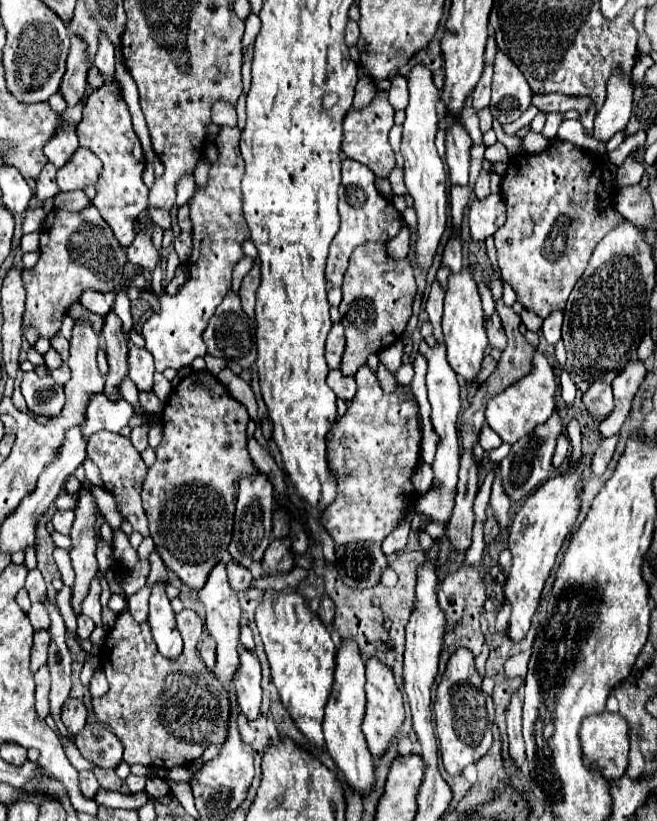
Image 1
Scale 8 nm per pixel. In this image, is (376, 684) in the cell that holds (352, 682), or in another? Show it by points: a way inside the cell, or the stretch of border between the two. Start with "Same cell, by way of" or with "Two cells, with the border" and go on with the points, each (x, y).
Two cells, with the border (366, 660), (366, 683), (364, 686), (366, 707), (361, 729), (374, 760)

